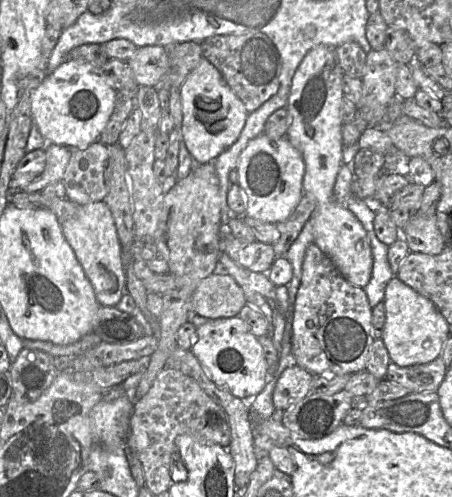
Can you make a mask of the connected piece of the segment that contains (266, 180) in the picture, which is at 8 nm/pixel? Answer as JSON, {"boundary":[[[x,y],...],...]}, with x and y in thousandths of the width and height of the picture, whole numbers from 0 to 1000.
{"boundary":[[[580,268],[553,282],[527,318],[522,340],[527,370],[546,394],[549,437],[597,449],[631,445],[673,390],[668,366],[675,326],[666,306],[633,274],[608,282]]]}

